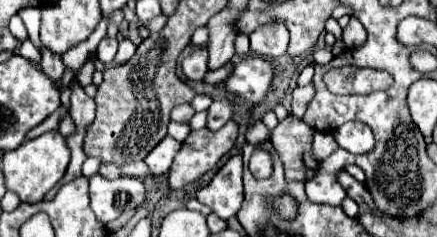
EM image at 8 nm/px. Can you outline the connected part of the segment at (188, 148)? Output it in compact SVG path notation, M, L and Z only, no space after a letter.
M232 119L219 131L191 131L169 169L171 189L181 189L187 183L197 181L203 173L211 171L219 159L235 145L238 134L239 125Z

